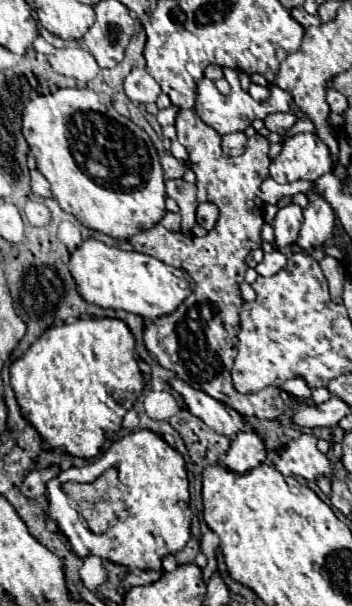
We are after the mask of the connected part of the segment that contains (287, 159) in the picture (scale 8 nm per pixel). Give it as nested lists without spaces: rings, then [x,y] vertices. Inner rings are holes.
[[[298,133],[282,143],[282,151],[276,159],[270,163],[270,177],[278,183],[292,183],[298,179],[314,181],[320,175],[332,171],[334,161],[330,157],[330,149],[324,145],[324,141],[316,133]]]

